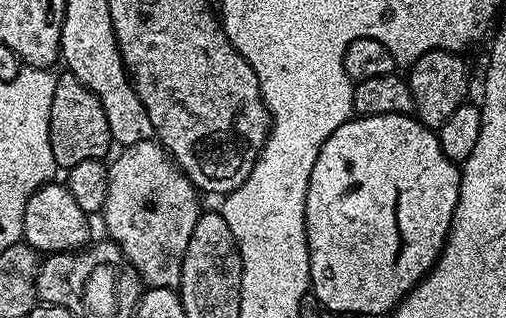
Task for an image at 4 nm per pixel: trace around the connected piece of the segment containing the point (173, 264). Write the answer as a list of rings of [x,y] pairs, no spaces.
[[[158,141],[139,142],[136,146],[128,146],[118,152],[120,154],[116,153],[107,166],[107,195],[101,211],[101,219],[107,225],[106,237],[117,243],[126,256],[127,263],[139,273],[140,279],[148,287],[175,290],[181,280],[181,268],[185,248],[189,248],[189,236],[193,236],[193,228],[197,228],[201,213],[200,191],[195,189],[187,175],[175,165]]]

